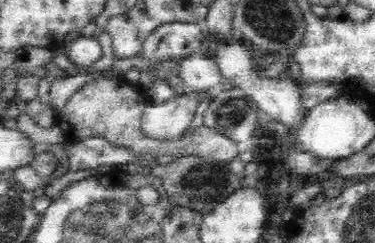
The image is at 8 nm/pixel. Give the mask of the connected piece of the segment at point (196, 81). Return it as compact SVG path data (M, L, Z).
M189 54L180 59L179 74L185 88L210 89L220 81L220 74L211 59L199 54Z

